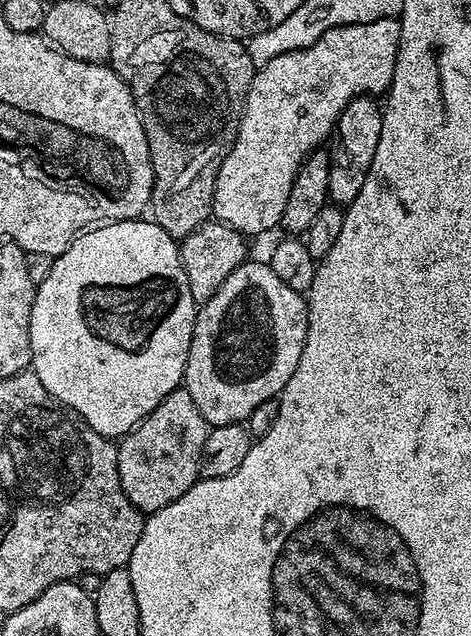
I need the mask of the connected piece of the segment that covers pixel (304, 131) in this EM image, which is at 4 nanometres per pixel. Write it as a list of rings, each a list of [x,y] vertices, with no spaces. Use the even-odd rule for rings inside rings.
[[[385,17],[359,25],[337,25],[324,31],[324,35],[320,35],[320,39],[316,39],[310,47],[276,55],[272,63],[261,66],[255,72],[234,146],[228,151],[224,163],[220,163],[220,171],[216,175],[212,213],[217,220],[243,235],[279,228],[284,203],[288,203],[288,191],[292,191],[296,173],[306,156],[333,134],[344,107],[357,97],[382,95],[389,90],[396,71],[401,26],[398,17]]]

